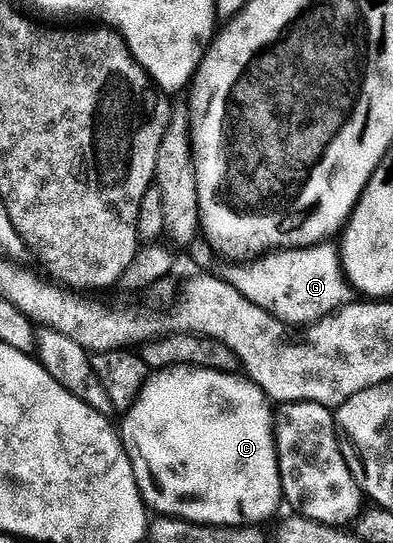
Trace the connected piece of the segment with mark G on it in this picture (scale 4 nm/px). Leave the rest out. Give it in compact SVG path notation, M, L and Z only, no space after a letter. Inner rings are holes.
M331 244L279 248L256 257L252 262L255 262L252 266L233 267L225 274L226 281L238 290L246 291L250 278L287 278L287 291L276 292L275 306L269 300L262 305L265 312L278 314L282 322L288 322L290 326L304 327L312 322L319 322L352 301L353 292L345 279L340 255Z

